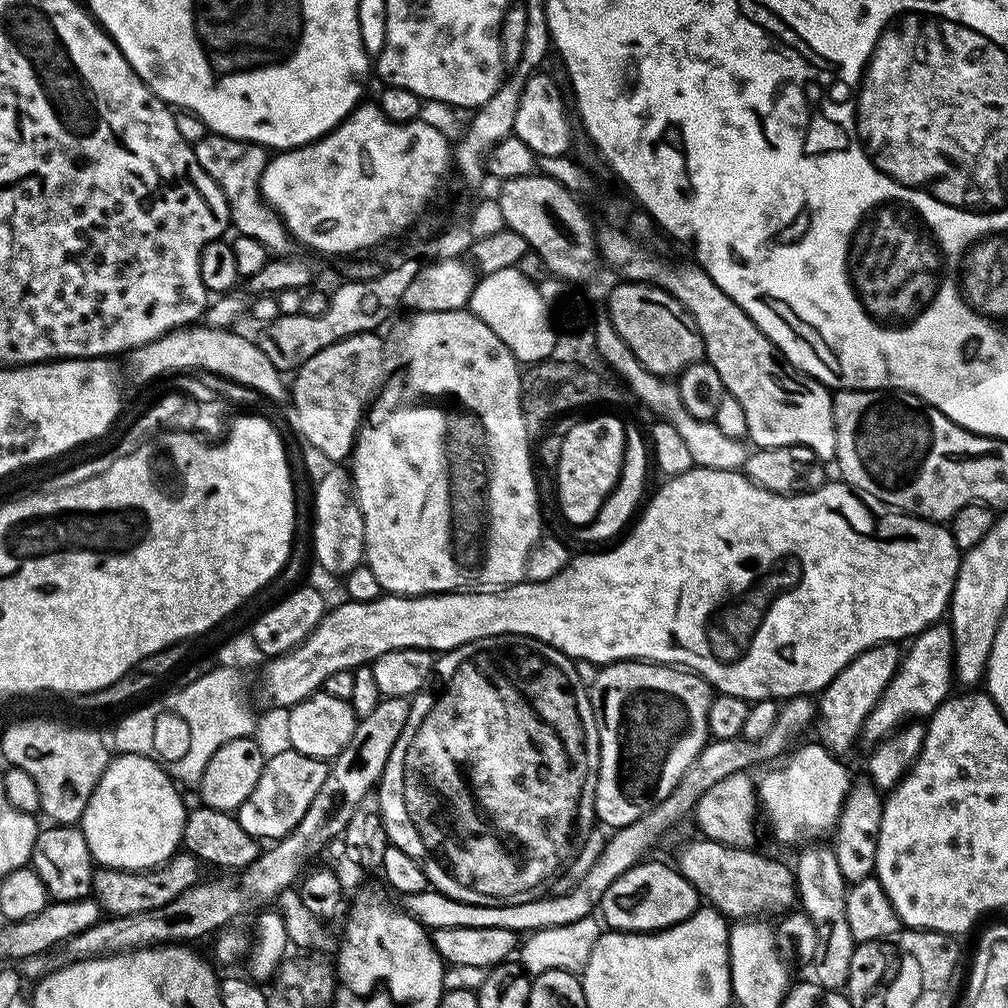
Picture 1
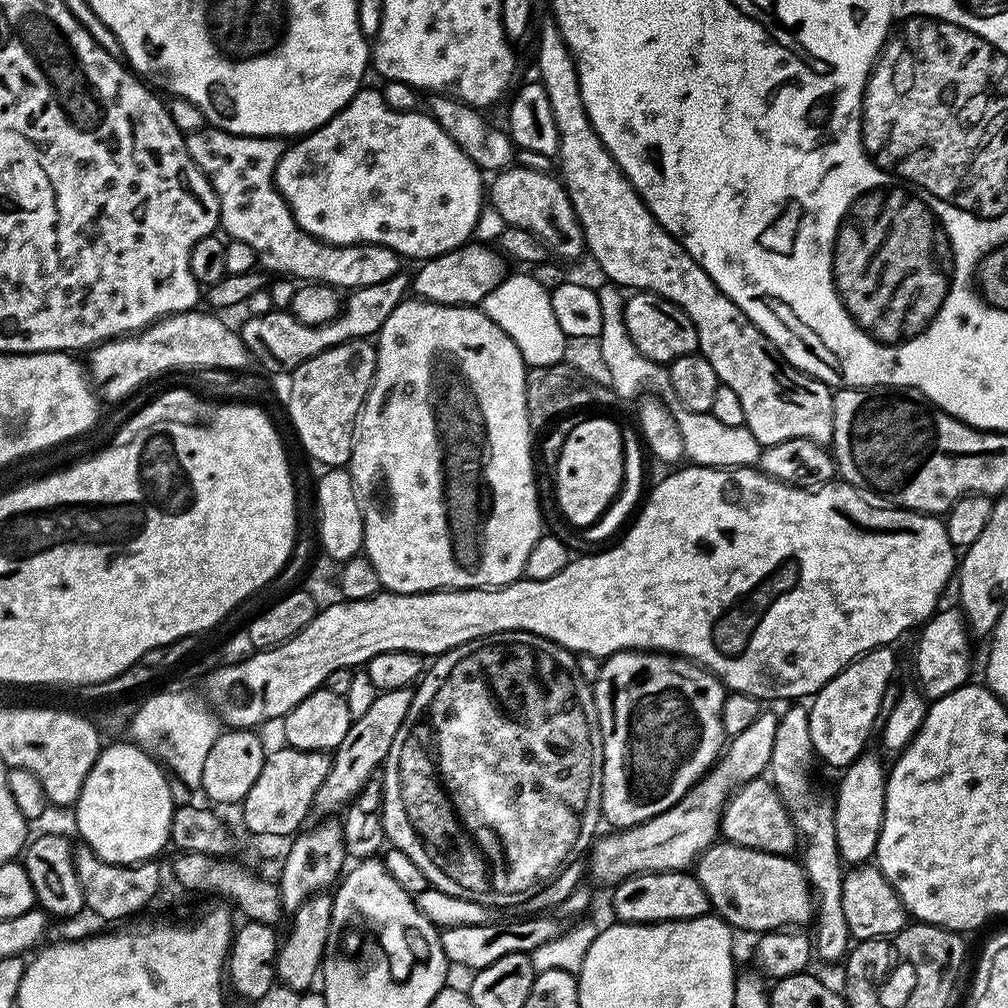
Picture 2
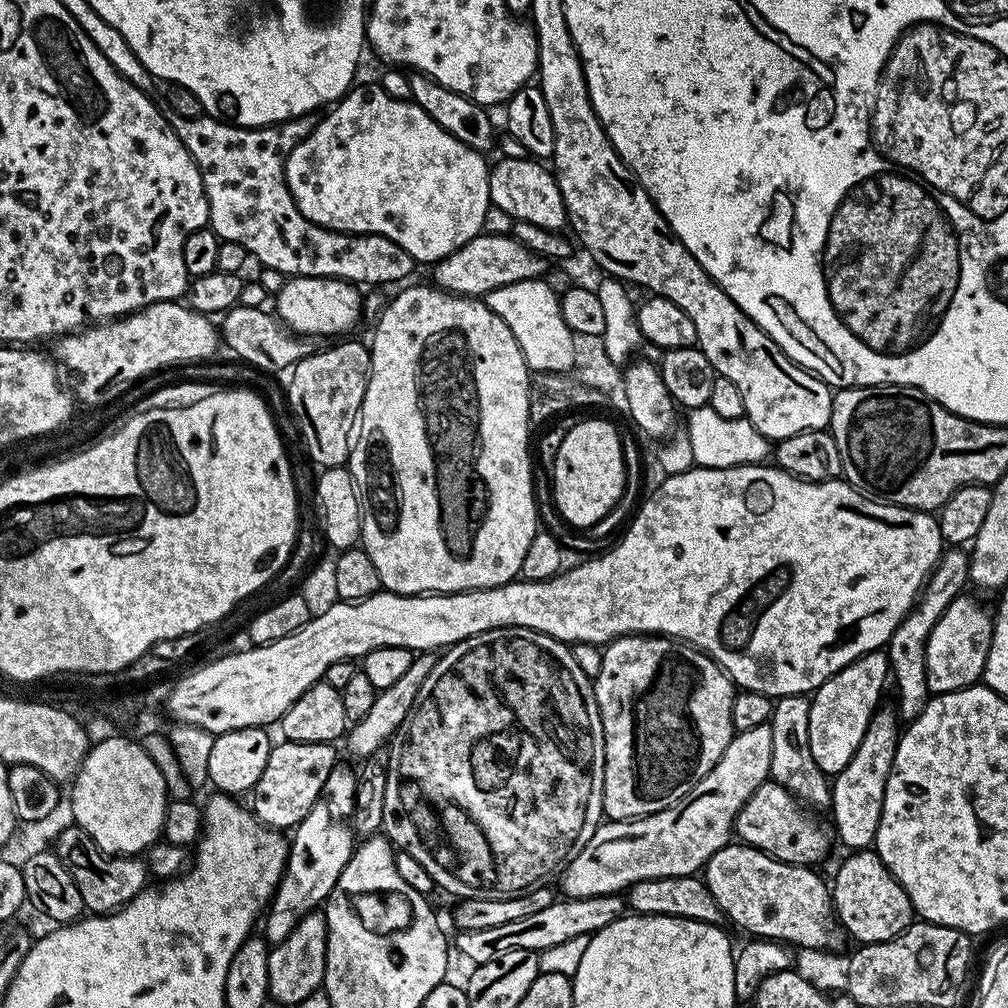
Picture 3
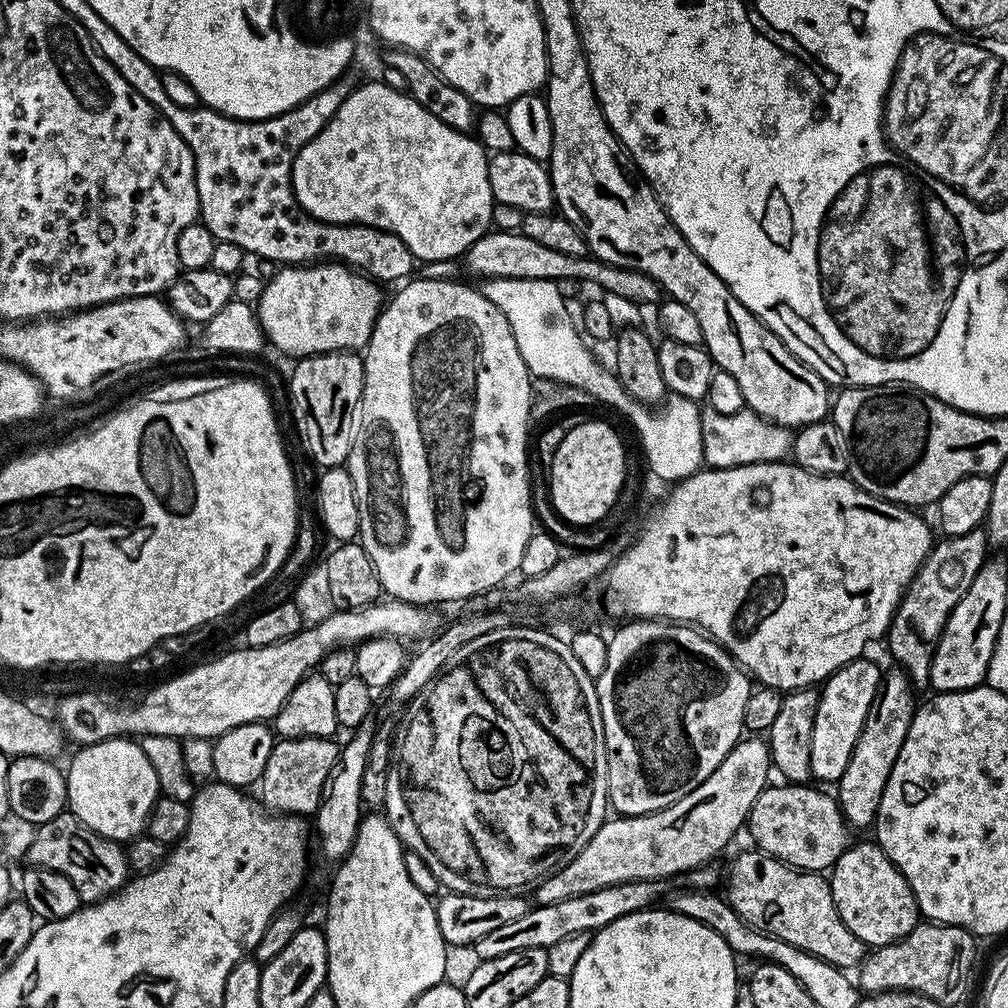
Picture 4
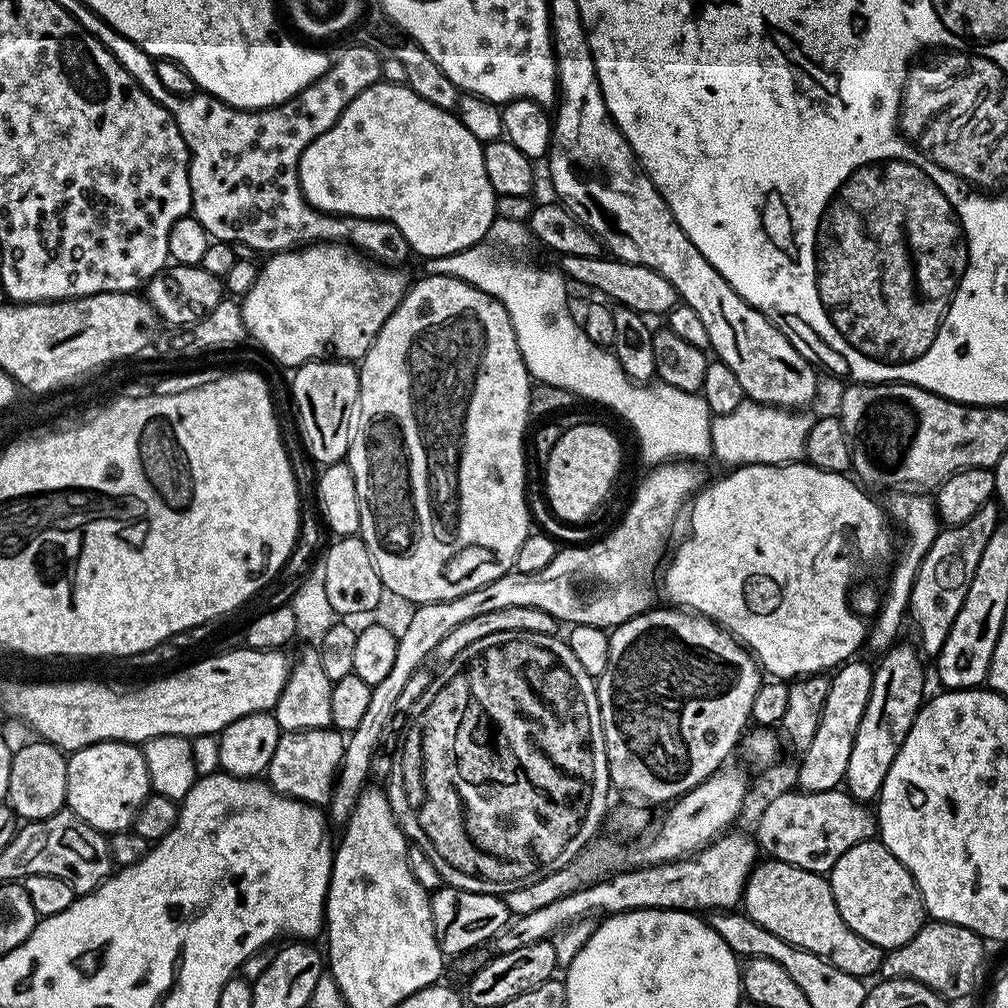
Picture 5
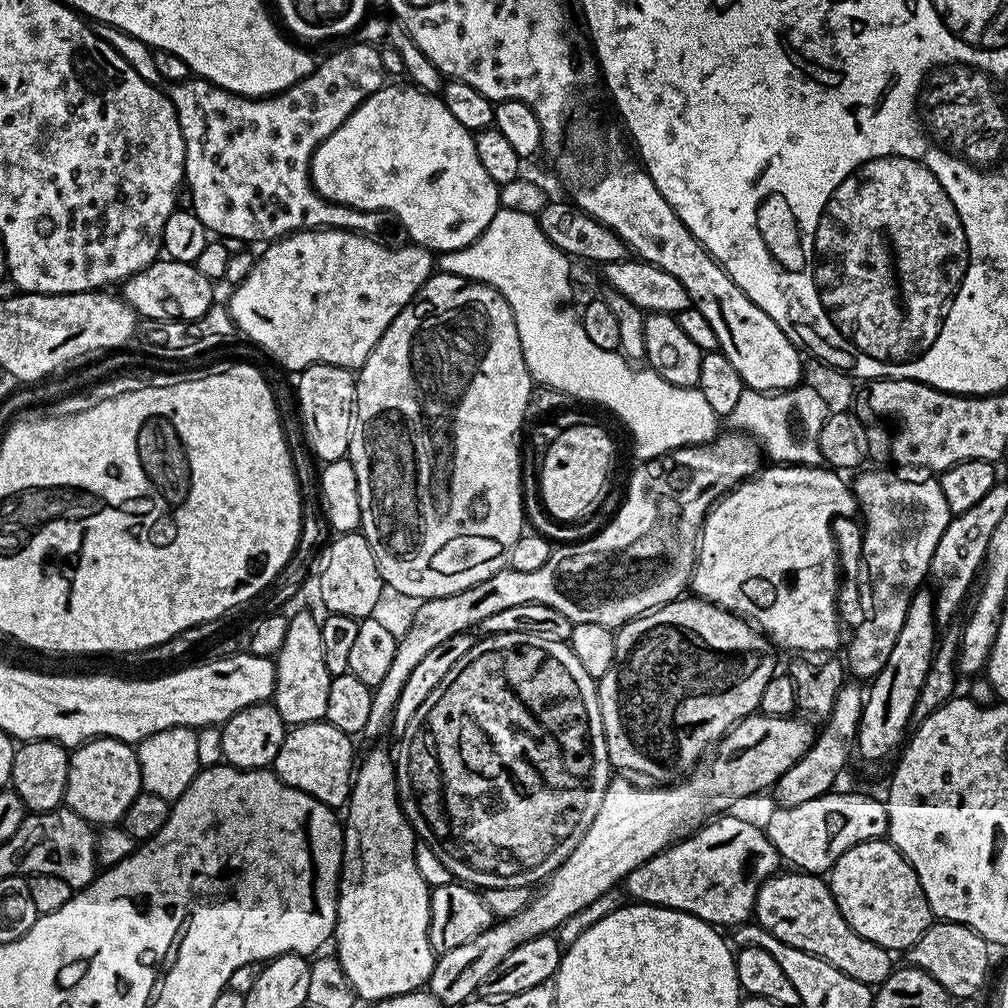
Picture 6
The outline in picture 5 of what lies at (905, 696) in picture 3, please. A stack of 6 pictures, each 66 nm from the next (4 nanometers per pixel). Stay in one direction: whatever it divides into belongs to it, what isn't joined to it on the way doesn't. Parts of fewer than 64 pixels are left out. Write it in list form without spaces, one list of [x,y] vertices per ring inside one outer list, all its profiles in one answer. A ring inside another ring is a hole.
[[[990,502],[967,522],[941,527],[930,550],[926,550],[926,558],[922,558],[914,578],[906,613],[910,628],[912,624],[916,631],[915,643],[925,657],[935,658],[940,655],[946,634],[950,634],[950,626],[954,626],[954,618],[958,618],[962,602],[966,602],[966,590],[970,590],[978,558],[982,558],[982,549],[986,547],[986,542],[990,542],[990,534],[994,534],[1002,519],[1000,511],[1002,508],[999,503]]]

